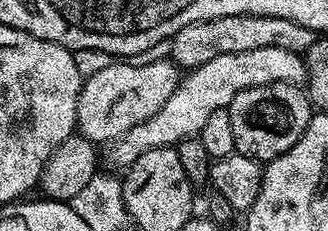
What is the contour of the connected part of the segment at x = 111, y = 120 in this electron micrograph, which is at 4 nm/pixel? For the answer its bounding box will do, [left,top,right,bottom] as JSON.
[76,59,181,143]

